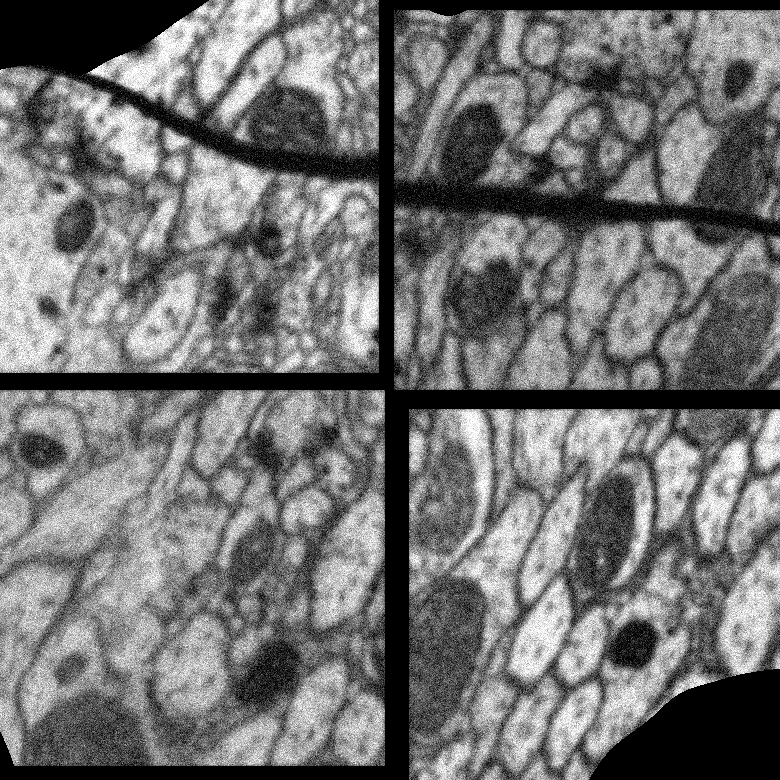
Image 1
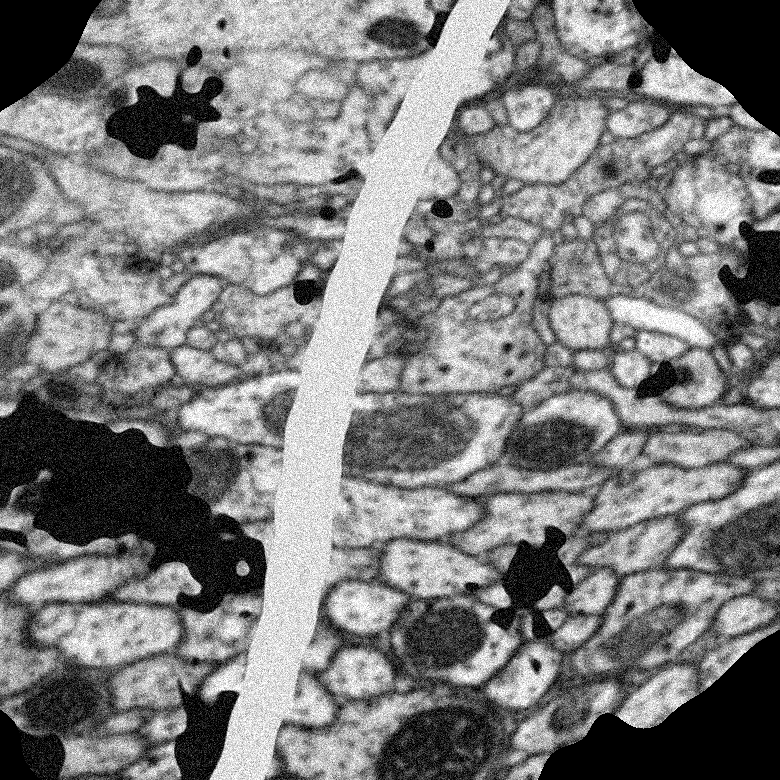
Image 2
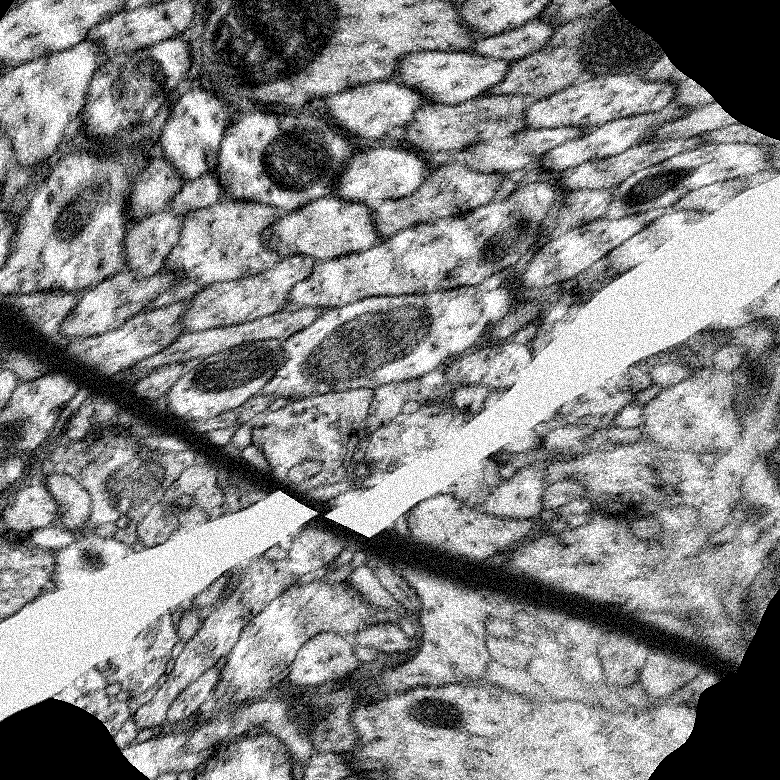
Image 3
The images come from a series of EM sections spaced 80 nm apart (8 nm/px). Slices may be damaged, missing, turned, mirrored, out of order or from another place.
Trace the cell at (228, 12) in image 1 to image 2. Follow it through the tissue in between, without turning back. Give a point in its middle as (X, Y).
(694, 82)

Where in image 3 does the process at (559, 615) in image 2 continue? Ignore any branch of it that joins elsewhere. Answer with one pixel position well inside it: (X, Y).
(203, 191)

